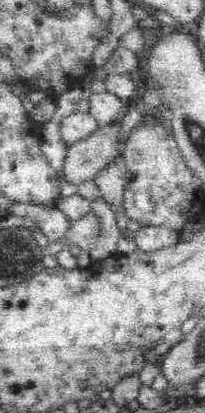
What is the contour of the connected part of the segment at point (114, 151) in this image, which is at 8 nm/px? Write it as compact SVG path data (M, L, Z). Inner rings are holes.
M121 118L99 126L89 137L67 147L63 173L67 181L79 185L93 180L98 171L117 161L124 152Z

